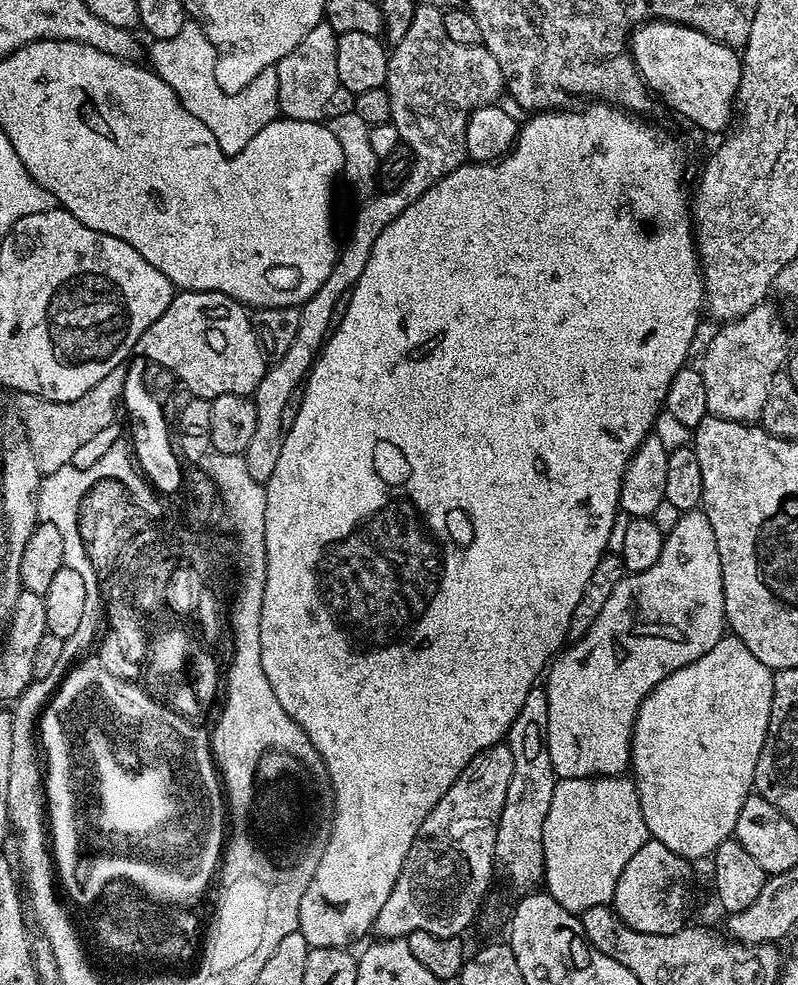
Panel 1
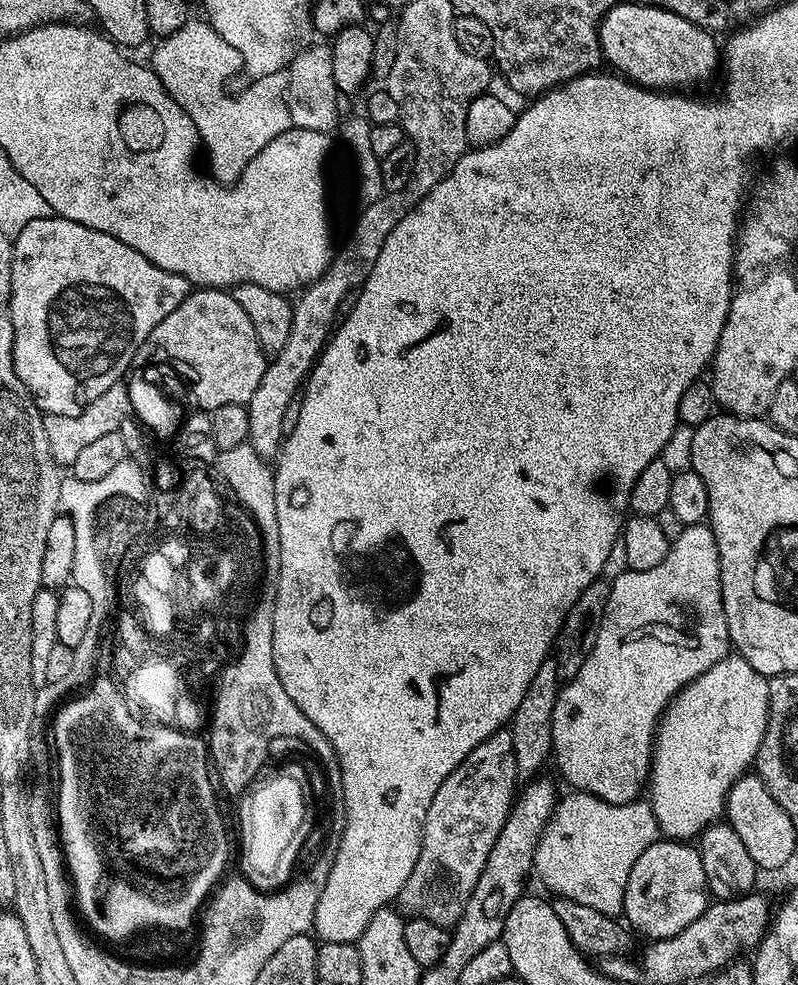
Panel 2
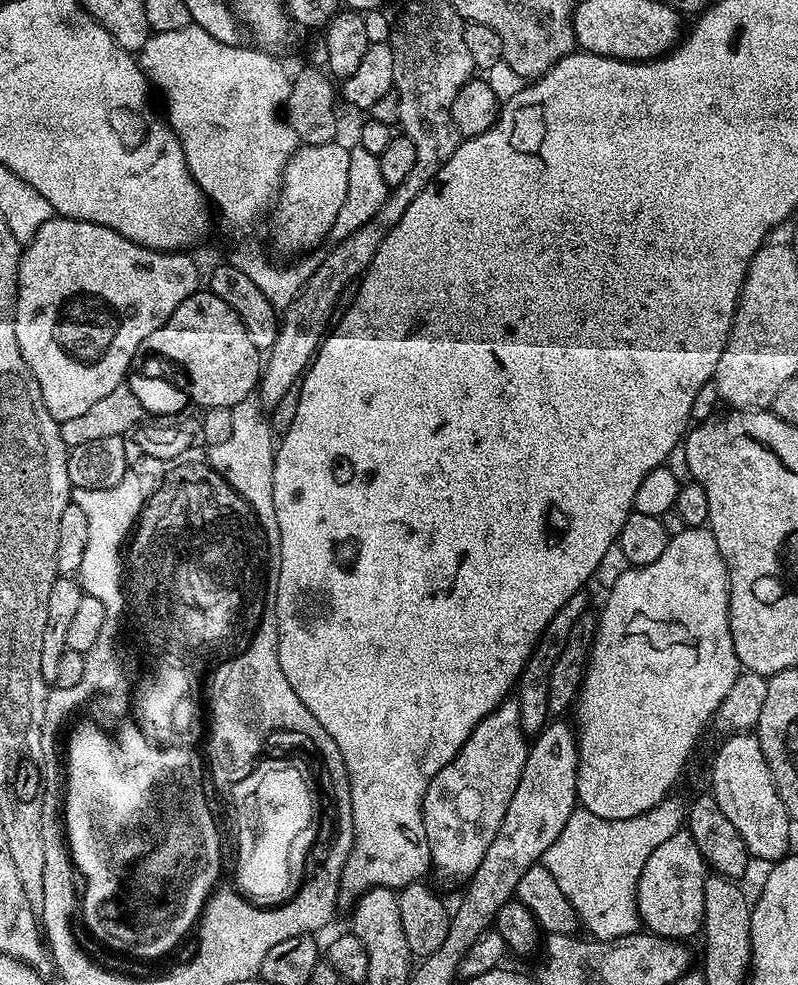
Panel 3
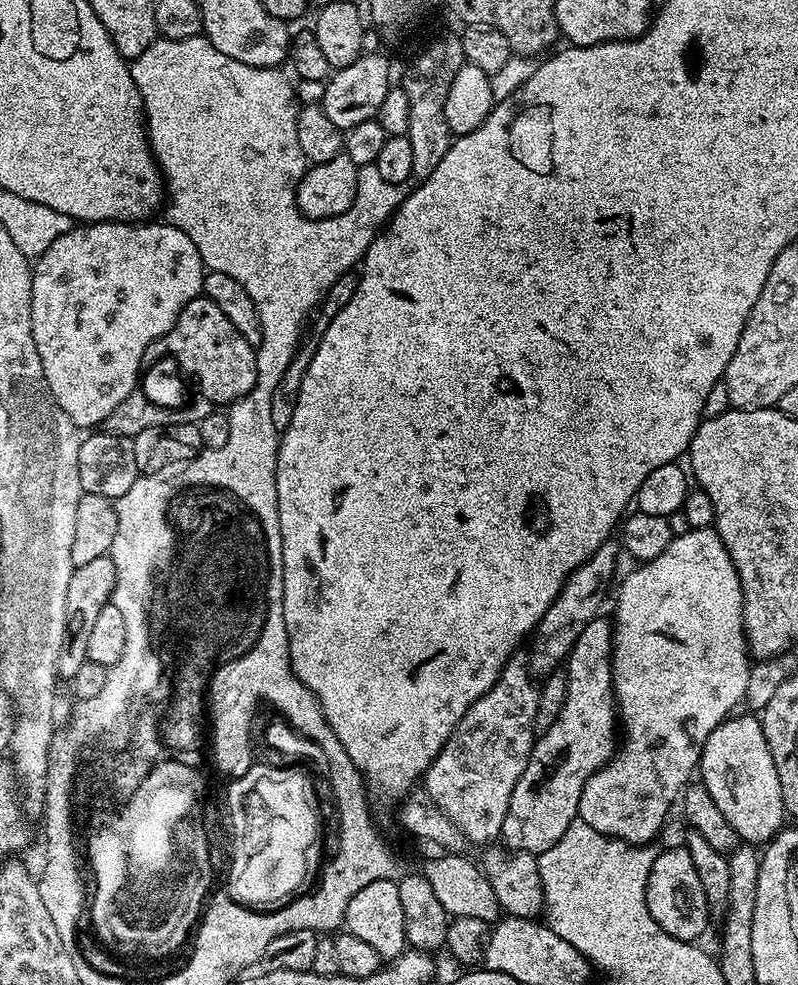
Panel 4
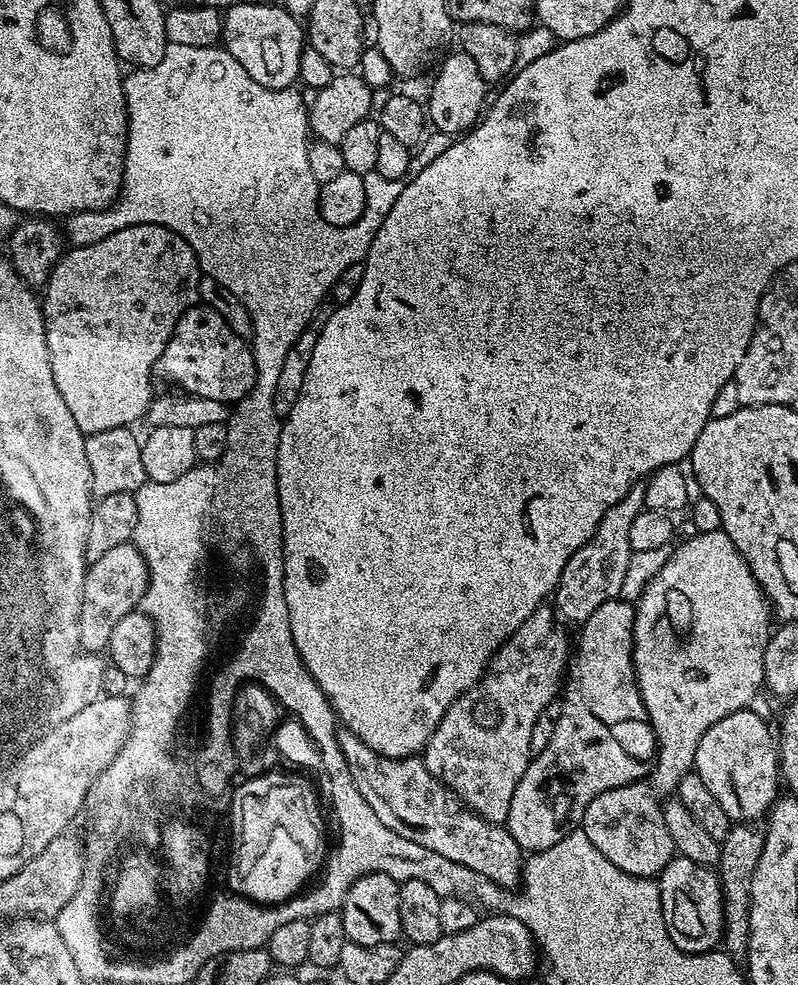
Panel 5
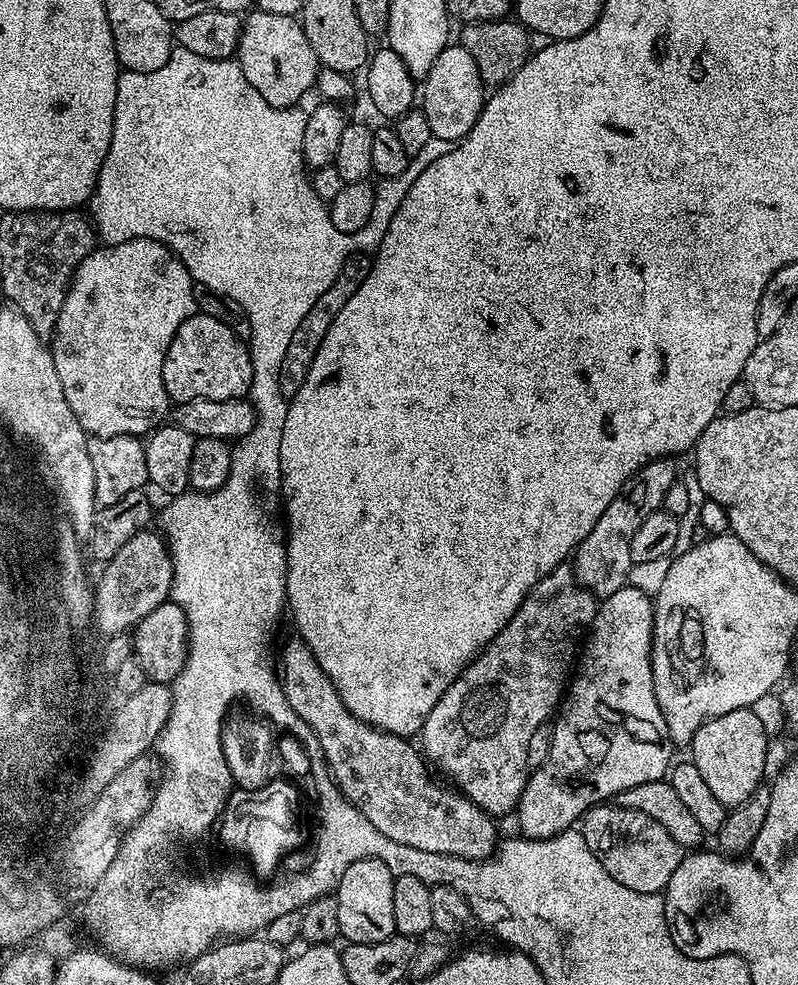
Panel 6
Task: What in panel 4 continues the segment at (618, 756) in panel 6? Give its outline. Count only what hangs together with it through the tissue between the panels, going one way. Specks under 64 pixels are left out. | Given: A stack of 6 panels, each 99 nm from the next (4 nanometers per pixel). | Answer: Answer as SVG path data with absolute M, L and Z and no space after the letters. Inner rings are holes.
M601 614L590 622L590 626L586 626L586 630L582 630L582 634L578 634L578 638L574 642L574 646L570 650L566 661L566 675L568 677L566 694L566 706L562 706L562 714L558 714L558 718L554 722L554 726L550 726L550 730L539 733L535 737L532 753L526 762L526 770L522 770L522 778L518 778L518 786L514 786L514 794L510 794L510 810L506 810L506 822L502 822L502 830L500 835L503 843L511 848L513 852L531 852L539 854L550 850L550 846L554 846L554 842L558 842L566 834L569 826L578 819L578 802L582 798L582 790L586 786L588 777L594 775L599 768L603 768L614 755L614 744L612 748L612 731L618 728L618 705L616 702L616 691L612 685L612 629L613 621L606 618L607 615Z

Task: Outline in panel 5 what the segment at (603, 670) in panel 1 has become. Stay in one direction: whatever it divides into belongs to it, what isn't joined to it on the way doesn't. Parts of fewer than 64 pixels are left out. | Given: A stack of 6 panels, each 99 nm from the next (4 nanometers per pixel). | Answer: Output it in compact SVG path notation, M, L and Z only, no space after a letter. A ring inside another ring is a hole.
M723 530L700 532L698 538L690 538L680 542L680 545L678 544L672 548L672 556L666 562L666 566L662 566L662 570L658 570L658 574L654 574L654 578L648 583L646 590L634 604L636 617L634 618L634 634L632 635L632 661L634 662L640 697L646 706L648 720L656 735L655 761L645 779L635 780L633 784L618 786L614 790L606 790L602 794L598 794L598 798L594 798L594 802L590 802L590 806L586 806L586 814L582 821L582 830L586 834L586 838L590 838L590 842L594 842L594 846L598 846L598 850L602 850L602 854L606 854L606 858L610 858L610 862L614 862L614 866L618 866L618 870L622 870L631 876L659 877L663 868L672 861L673 856L677 855L676 843L670 838L670 830L666 830L663 803L675 793L682 777L693 771L698 754L698 742L702 742L702 734L706 734L706 730L710 730L710 726L714 726L714 722L718 722L735 712L745 711L751 705L748 703L755 698L756 691L761 691L764 688L764 655L766 654L768 638L774 631L774 612L768 603L767 596L760 589L760 583L754 578L750 566L742 558L742 554L734 546L734 542L730 542L730 538Z

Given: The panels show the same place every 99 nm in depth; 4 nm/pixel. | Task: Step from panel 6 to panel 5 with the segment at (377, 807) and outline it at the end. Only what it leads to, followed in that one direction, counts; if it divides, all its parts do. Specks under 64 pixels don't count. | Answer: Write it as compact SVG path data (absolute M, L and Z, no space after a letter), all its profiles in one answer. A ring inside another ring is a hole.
M347 730L337 731L336 737L344 755L344 762L350 766L350 776L354 778L354 784L361 791L362 798L370 802L374 814L378 814L378 818L386 826L390 826L394 834L402 834L402 838L410 838L410 842L418 842L418 846L426 846L426 850L435 850L437 854L442 854L442 858L458 862L458 866L467 866L469 870L482 874L482 878L490 878L490 882L494 882L499 888L519 889L526 853L518 846L518 842L514 842L514 834L510 834L504 824L492 824L489 820L483 820L478 813L465 808L462 801L438 777L426 770L419 755L402 758L383 756L370 750L366 742L362 742L353 732Z

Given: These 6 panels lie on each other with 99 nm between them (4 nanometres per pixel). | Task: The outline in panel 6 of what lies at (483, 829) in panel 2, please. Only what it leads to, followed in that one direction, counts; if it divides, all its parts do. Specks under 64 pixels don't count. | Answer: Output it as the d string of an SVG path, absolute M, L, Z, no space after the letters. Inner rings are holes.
M567 563L559 564L529 590L514 618L456 675L420 729L418 740L423 755L433 765L436 763L453 780L451 783L489 816L501 818L507 812L515 813L530 775L526 762L530 734L553 719L578 656L578 641L591 629L597 607L597 597L576 581L571 567Z

